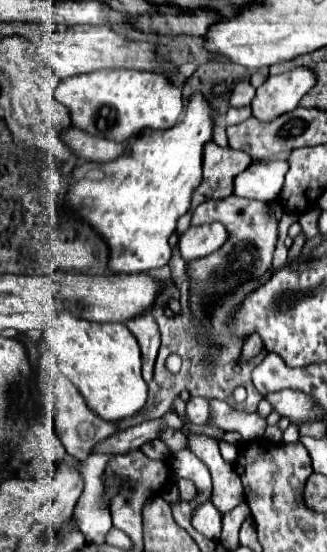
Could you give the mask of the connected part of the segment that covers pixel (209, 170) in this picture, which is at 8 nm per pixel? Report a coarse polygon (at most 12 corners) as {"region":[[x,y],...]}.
{"region":[[215,142],[203,152],[203,184],[189,212],[179,218],[177,234],[189,230],[191,214],[209,198],[233,194],[235,176],[253,158]]}

